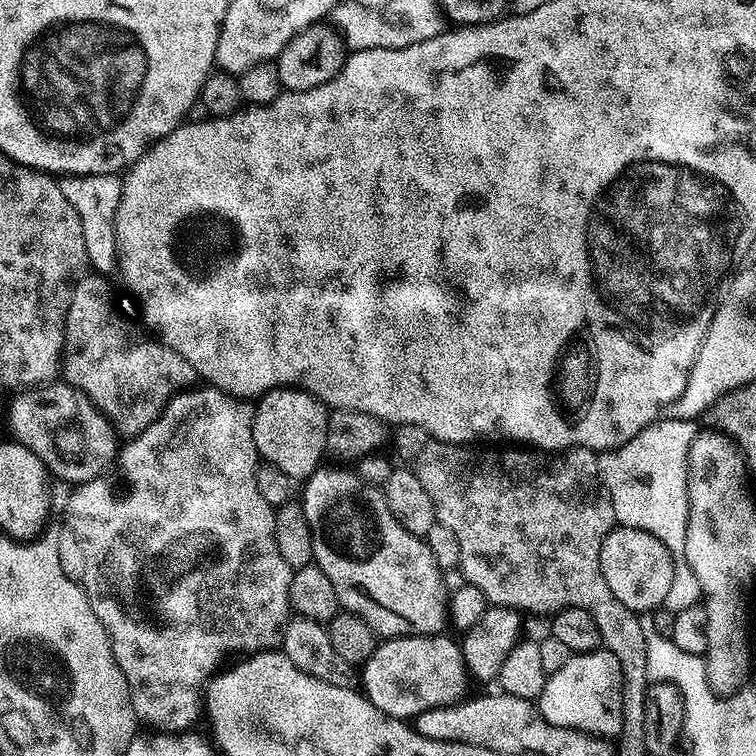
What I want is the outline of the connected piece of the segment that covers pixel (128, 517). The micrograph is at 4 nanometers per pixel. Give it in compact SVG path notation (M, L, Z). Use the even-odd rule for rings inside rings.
M193 386L178 392L164 405L162 414L149 428L129 439L125 448L123 445L114 471L109 470L90 482L75 485L64 504L64 525L58 528L58 558L62 562L62 570L66 570L68 577L84 591L98 622L102 622L110 638L112 653L128 683L137 721L158 732L191 729L192 723L202 716L202 685L225 663L224 652L251 654L275 649L281 643L284 626L290 616L288 586L293 569L282 562L274 542L275 511L266 498L258 494L258 485L254 483L258 453L254 446L253 411L253 405L247 399L232 396L220 388Z

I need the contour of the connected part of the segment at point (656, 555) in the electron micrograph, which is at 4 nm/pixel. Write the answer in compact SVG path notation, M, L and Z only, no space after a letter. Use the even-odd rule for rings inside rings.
M617 525L612 529L603 539L599 566L614 596L627 609L637 614L648 614L661 607L673 582L672 552L660 539L637 527Z

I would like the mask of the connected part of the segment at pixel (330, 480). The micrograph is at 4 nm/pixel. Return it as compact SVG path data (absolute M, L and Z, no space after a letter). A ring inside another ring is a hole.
M321 466L317 468L313 476L309 476L307 480L303 481L304 497L302 497L302 503L306 514L306 522L310 526L310 534L312 535L312 559L326 574L326 578L330 578L330 582L334 586L334 594L340 600L341 609L358 614L358 618L365 620L375 630L377 637L380 638L435 636L443 633L446 628L446 591L441 576L442 569L438 566L438 562L434 562L434 554L430 554L427 543L412 532L407 532L398 522L398 518L390 510L388 500L384 496L383 487L366 482L351 467L332 467L336 468Z

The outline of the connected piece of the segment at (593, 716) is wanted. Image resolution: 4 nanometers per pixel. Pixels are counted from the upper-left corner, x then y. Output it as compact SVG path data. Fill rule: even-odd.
M578 652L569 655L562 670L554 670L554 674L545 679L538 707L542 718L554 726L566 726L589 736L616 738L622 730L623 689L622 670L612 652Z

